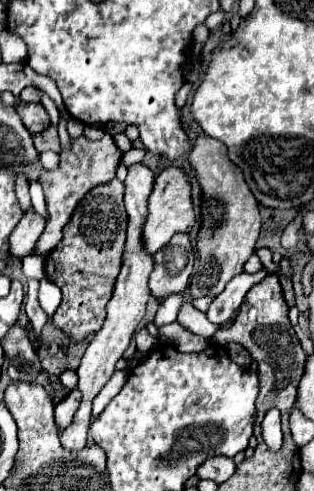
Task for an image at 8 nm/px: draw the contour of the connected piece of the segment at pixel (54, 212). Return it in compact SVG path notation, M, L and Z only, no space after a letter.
M104 132L104 136L98 140L88 140L86 136L80 136L76 140L72 138L70 148L60 150L58 168L56 170L42 170L38 180L44 186L48 216L46 216L46 228L42 232L42 238L38 240L38 246L34 248L34 254L48 256L58 246L58 242L62 240L62 228L70 220L76 204L84 198L84 194L90 188L94 188L96 184L110 182L116 176L116 168L118 168L120 158L122 158L122 152L114 144L112 136L108 132Z

